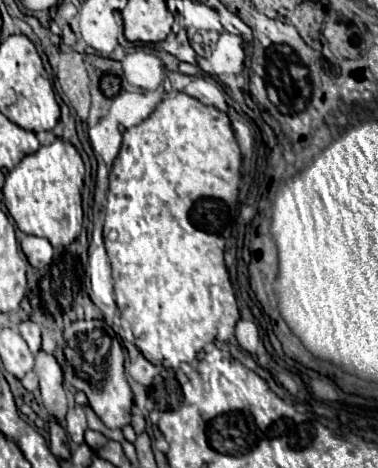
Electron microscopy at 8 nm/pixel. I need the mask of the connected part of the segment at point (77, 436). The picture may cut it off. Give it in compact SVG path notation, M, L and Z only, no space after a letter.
M74 406L66 414L66 432L76 444L84 444L84 430L88 428L86 424L86 414L80 406Z

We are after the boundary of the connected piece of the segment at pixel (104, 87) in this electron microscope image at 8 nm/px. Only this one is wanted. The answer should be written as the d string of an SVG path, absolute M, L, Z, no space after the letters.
M104 72L100 78L100 90L104 96L114 96L120 92L120 78L112 72Z

